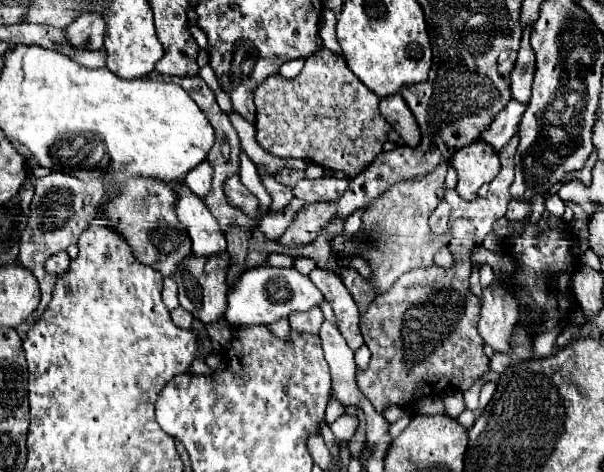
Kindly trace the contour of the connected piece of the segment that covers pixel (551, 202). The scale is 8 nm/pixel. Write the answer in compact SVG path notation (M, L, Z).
M556 194L546 196L546 210L550 212L550 224L556 226L556 222L558 222L558 220L562 218L562 214L564 214L564 202L562 202Z

